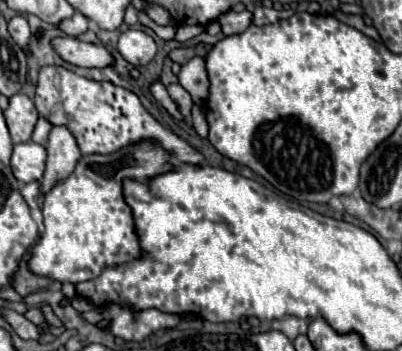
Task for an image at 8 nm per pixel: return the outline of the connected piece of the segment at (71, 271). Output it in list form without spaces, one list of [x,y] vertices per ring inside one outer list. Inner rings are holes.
[[[150,139],[130,143],[112,155],[82,155],[70,177],[44,195],[46,231],[32,249],[30,269],[60,283],[82,283],[96,279],[104,267],[118,267],[136,259],[140,241],[136,239],[132,209],[124,203],[124,179],[140,179],[144,183],[144,179],[168,171],[168,167],[174,167],[172,159],[160,147],[152,147]]]

